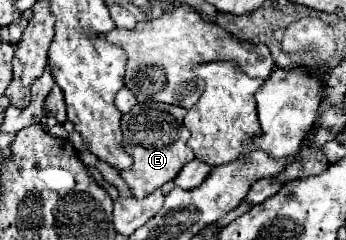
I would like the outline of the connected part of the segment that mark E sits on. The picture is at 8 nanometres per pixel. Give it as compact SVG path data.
M160 102L136 104L136 108L132 108L128 114L122 116L122 132L126 142L124 148L134 158L134 166L122 172L122 178L126 180L136 198L146 198L166 182L174 180L176 174L182 170L182 166L194 158L194 152L186 146L190 132L182 124L184 116L186 116L184 108Z

